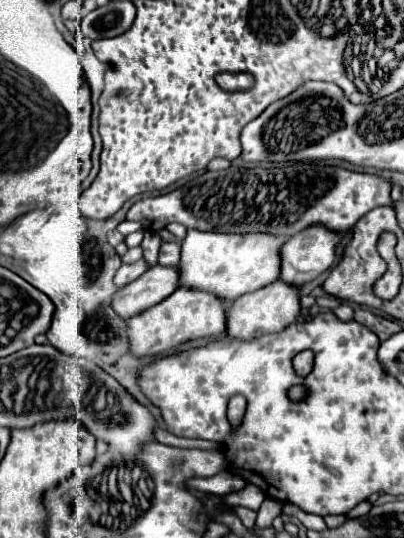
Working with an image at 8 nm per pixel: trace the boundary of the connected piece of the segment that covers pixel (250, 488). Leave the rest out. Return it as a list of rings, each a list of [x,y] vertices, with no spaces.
[[[246,485],[244,489],[236,491],[236,493],[228,493],[222,497],[222,501],[226,505],[242,505],[248,509],[258,509],[264,501],[264,493],[260,493],[260,489],[256,489],[256,485]]]

